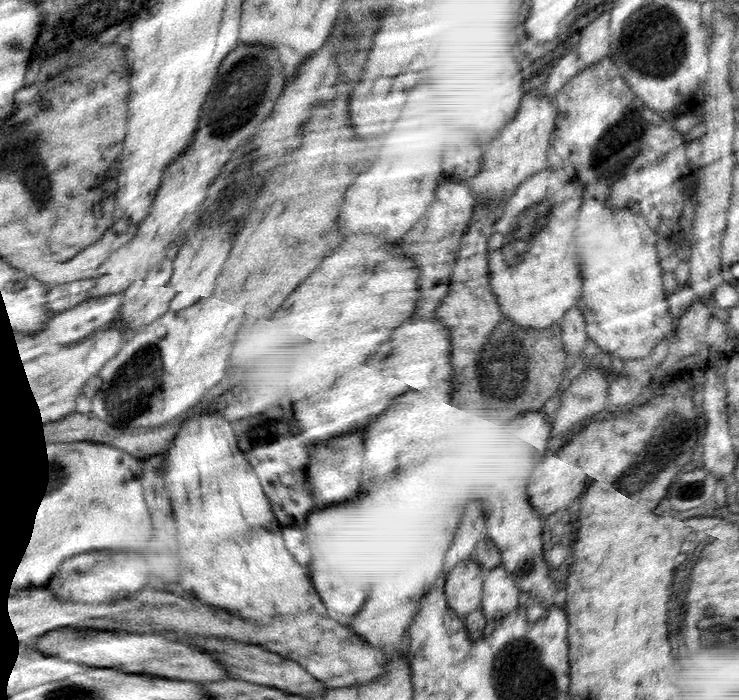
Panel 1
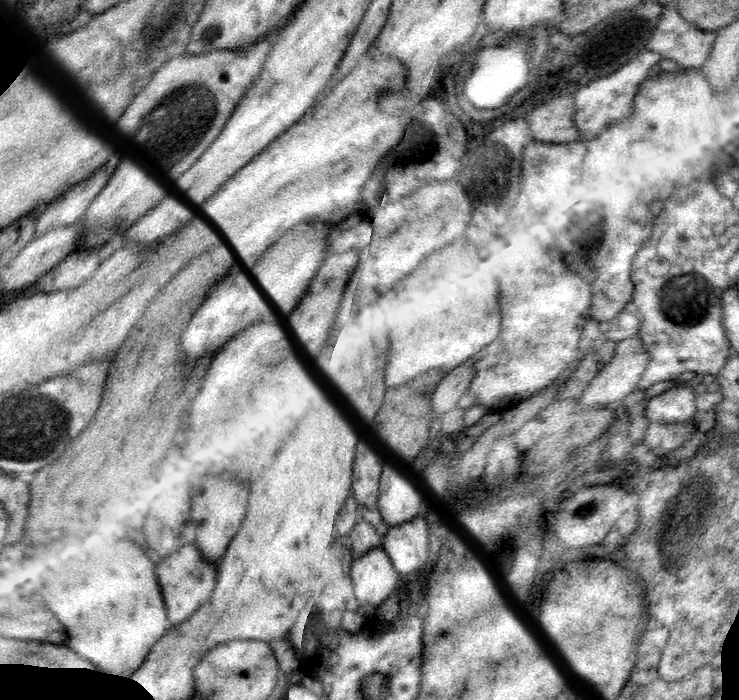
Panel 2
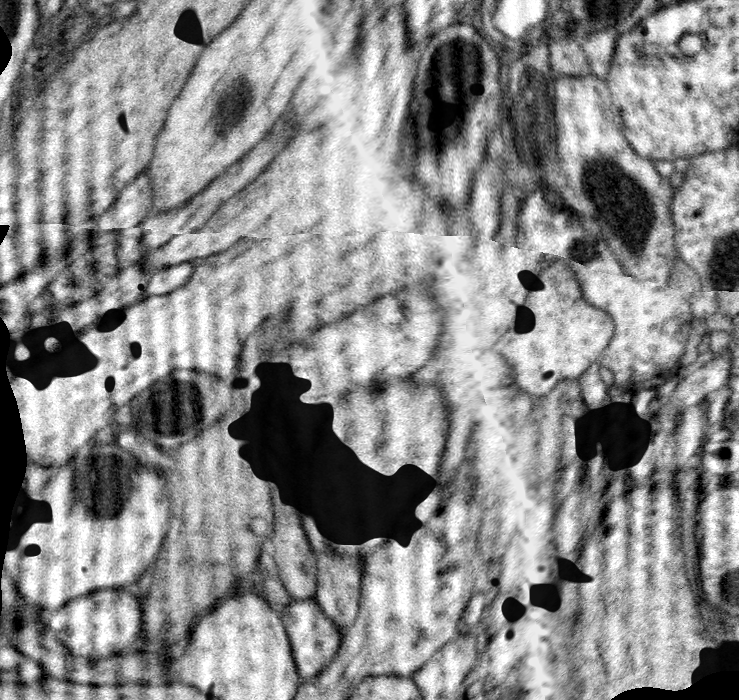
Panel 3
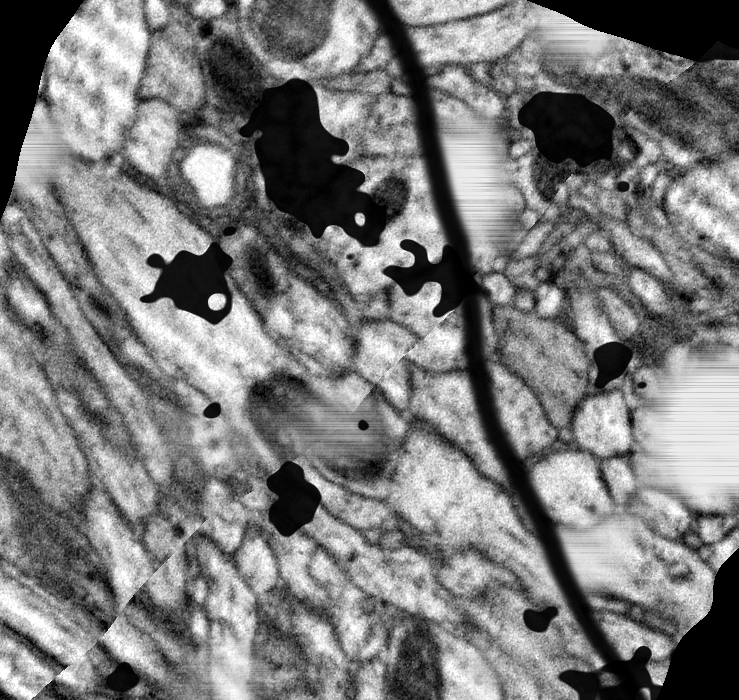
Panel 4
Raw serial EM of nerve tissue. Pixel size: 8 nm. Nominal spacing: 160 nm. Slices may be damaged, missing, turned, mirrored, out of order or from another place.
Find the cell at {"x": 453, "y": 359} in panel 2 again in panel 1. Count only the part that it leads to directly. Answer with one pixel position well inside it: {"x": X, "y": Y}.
{"x": 534, "y": 259}

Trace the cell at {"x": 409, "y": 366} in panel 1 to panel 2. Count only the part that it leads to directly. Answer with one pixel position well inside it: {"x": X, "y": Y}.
{"x": 293, "y": 523}

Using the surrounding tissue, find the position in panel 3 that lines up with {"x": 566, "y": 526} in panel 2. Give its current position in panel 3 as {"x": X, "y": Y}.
{"x": 714, "y": 465}

